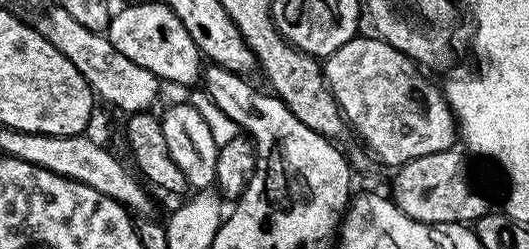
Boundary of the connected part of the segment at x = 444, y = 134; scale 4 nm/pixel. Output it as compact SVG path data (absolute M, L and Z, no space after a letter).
M378 36L350 38L337 52L322 59L323 78L327 81L331 95L339 106L339 113L343 115L346 125L355 129L362 145L376 159L380 158L390 168L404 166L409 160L417 160L421 156L433 156L433 152L445 152L452 149L457 142L457 123L455 113L444 98L438 85L434 86L426 78L424 71L407 55L393 48Z

